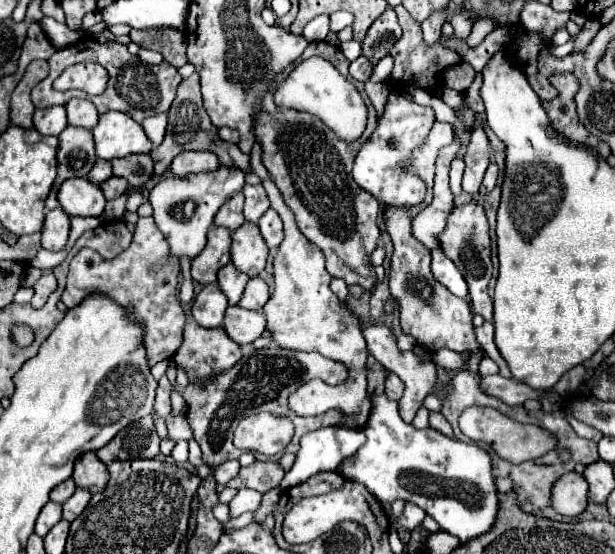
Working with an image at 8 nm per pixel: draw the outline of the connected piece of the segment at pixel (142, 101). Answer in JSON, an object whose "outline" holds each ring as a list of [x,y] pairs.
{"outline":[[[85,35],[83,39],[79,39],[77,43],[57,49],[51,59],[49,59],[49,75],[31,91],[33,103],[35,107],[51,107],[51,105],[65,105],[71,97],[87,97],[87,93],[83,91],[57,91],[53,89],[53,81],[63,73],[65,67],[75,65],[79,61],[93,61],[99,63],[103,67],[107,67],[109,73],[109,85],[105,89],[105,93],[101,93],[99,97],[93,97],[91,101],[95,103],[99,113],[107,113],[107,111],[121,111],[129,117],[133,117],[137,123],[143,123],[143,119],[155,115],[155,113],[167,113],[171,107],[171,101],[175,99],[175,89],[181,81],[179,73],[175,67],[171,67],[167,61],[161,61],[159,65],[147,65],[143,63],[137,55],[131,55],[127,51],[127,45],[121,45],[117,41],[107,41],[107,43],[99,43],[95,41],[91,35]]]}

